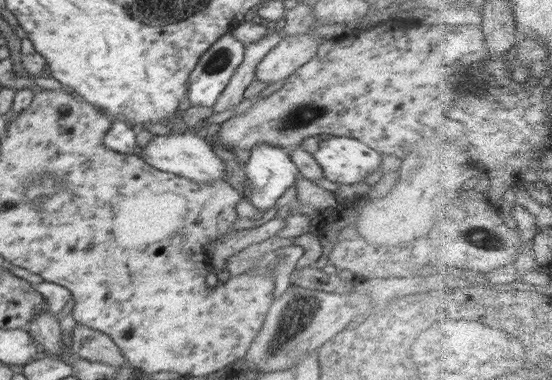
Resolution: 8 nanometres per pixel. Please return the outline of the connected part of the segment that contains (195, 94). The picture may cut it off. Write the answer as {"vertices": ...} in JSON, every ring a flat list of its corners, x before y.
{"vertices":[[230,30,226,34,210,45,199,58,197,65,189,74,187,98,193,105,213,106,218,100,222,91,228,86,231,76,235,70,243,63,245,55,245,44,240,42]]}

